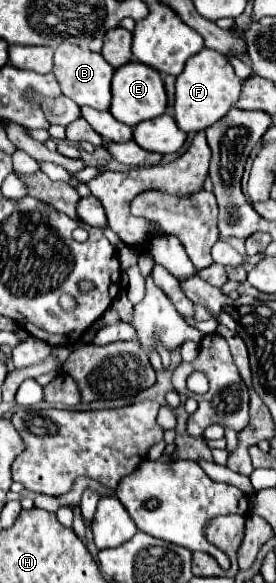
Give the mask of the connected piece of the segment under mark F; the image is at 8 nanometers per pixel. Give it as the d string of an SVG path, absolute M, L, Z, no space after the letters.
M202 49L192 59L188 59L184 71L176 77L174 119L178 127L186 133L190 131L196 133L196 131L204 131L206 127L214 125L236 103L240 95L240 87L242 87L242 81L236 77L226 55L212 51L212 49Z

